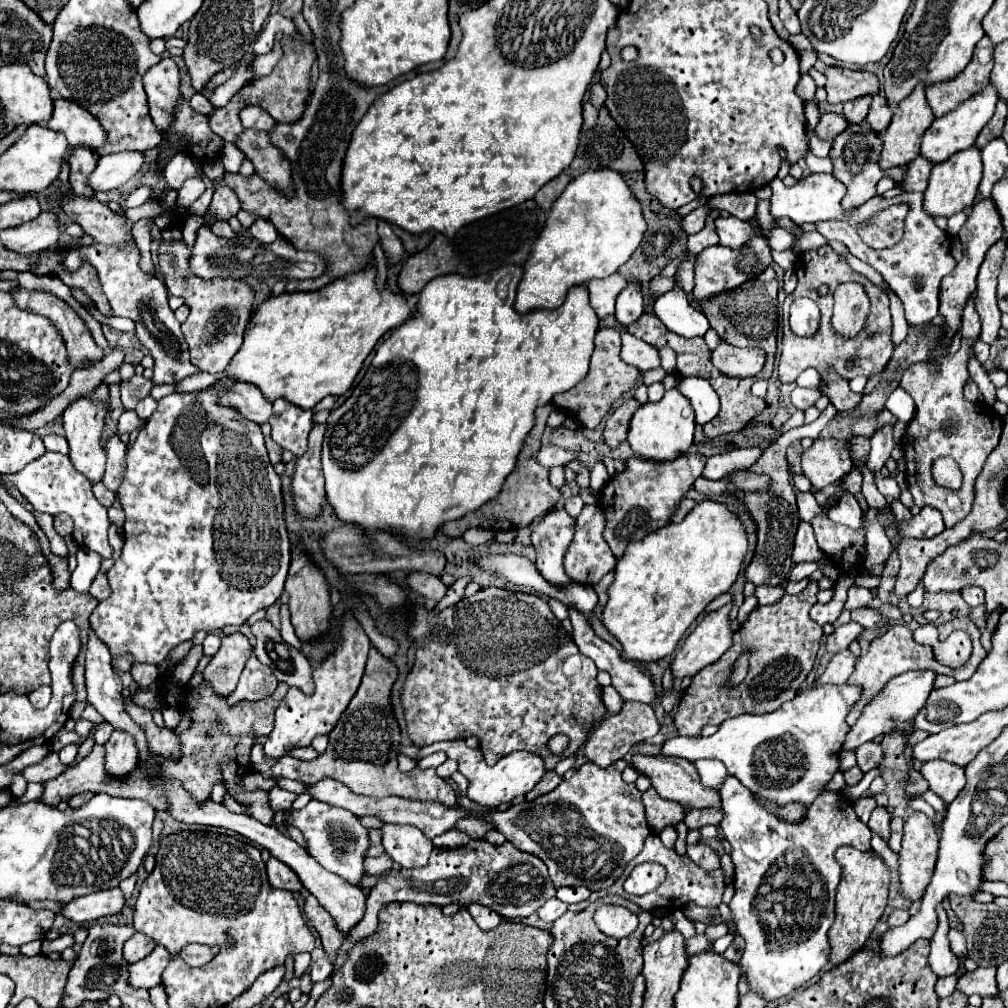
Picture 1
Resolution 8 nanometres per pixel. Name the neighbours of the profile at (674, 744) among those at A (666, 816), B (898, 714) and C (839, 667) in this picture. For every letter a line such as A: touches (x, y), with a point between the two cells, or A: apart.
A: apart
B: touches (844, 738)
C: touches (830, 683)

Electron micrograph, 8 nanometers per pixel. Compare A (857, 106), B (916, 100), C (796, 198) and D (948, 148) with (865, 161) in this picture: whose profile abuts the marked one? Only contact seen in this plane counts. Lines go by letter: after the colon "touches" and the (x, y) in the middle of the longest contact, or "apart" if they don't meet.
A: touches (857, 123)
B: touches (880, 156)
C: touches (846, 189)
D: apart

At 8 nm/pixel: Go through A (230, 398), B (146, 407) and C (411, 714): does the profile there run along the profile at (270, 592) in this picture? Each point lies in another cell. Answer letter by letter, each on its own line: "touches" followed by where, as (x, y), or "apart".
A: touches (235, 407)
B: touches (153, 411)
C: apart

